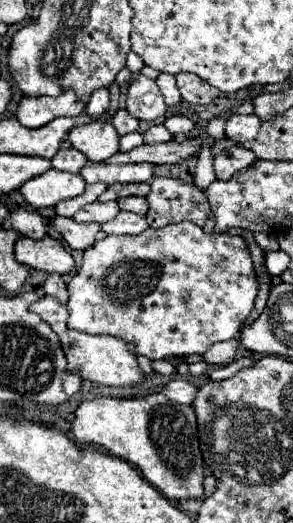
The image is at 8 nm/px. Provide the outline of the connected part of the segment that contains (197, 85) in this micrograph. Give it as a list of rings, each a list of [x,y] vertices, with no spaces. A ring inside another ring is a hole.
[[[184,73],[184,75],[176,75],[176,79],[178,79],[178,89],[182,93],[182,99],[188,103],[208,105],[220,95],[220,91],[216,91],[216,87],[204,83],[204,79],[200,79],[198,75]]]

